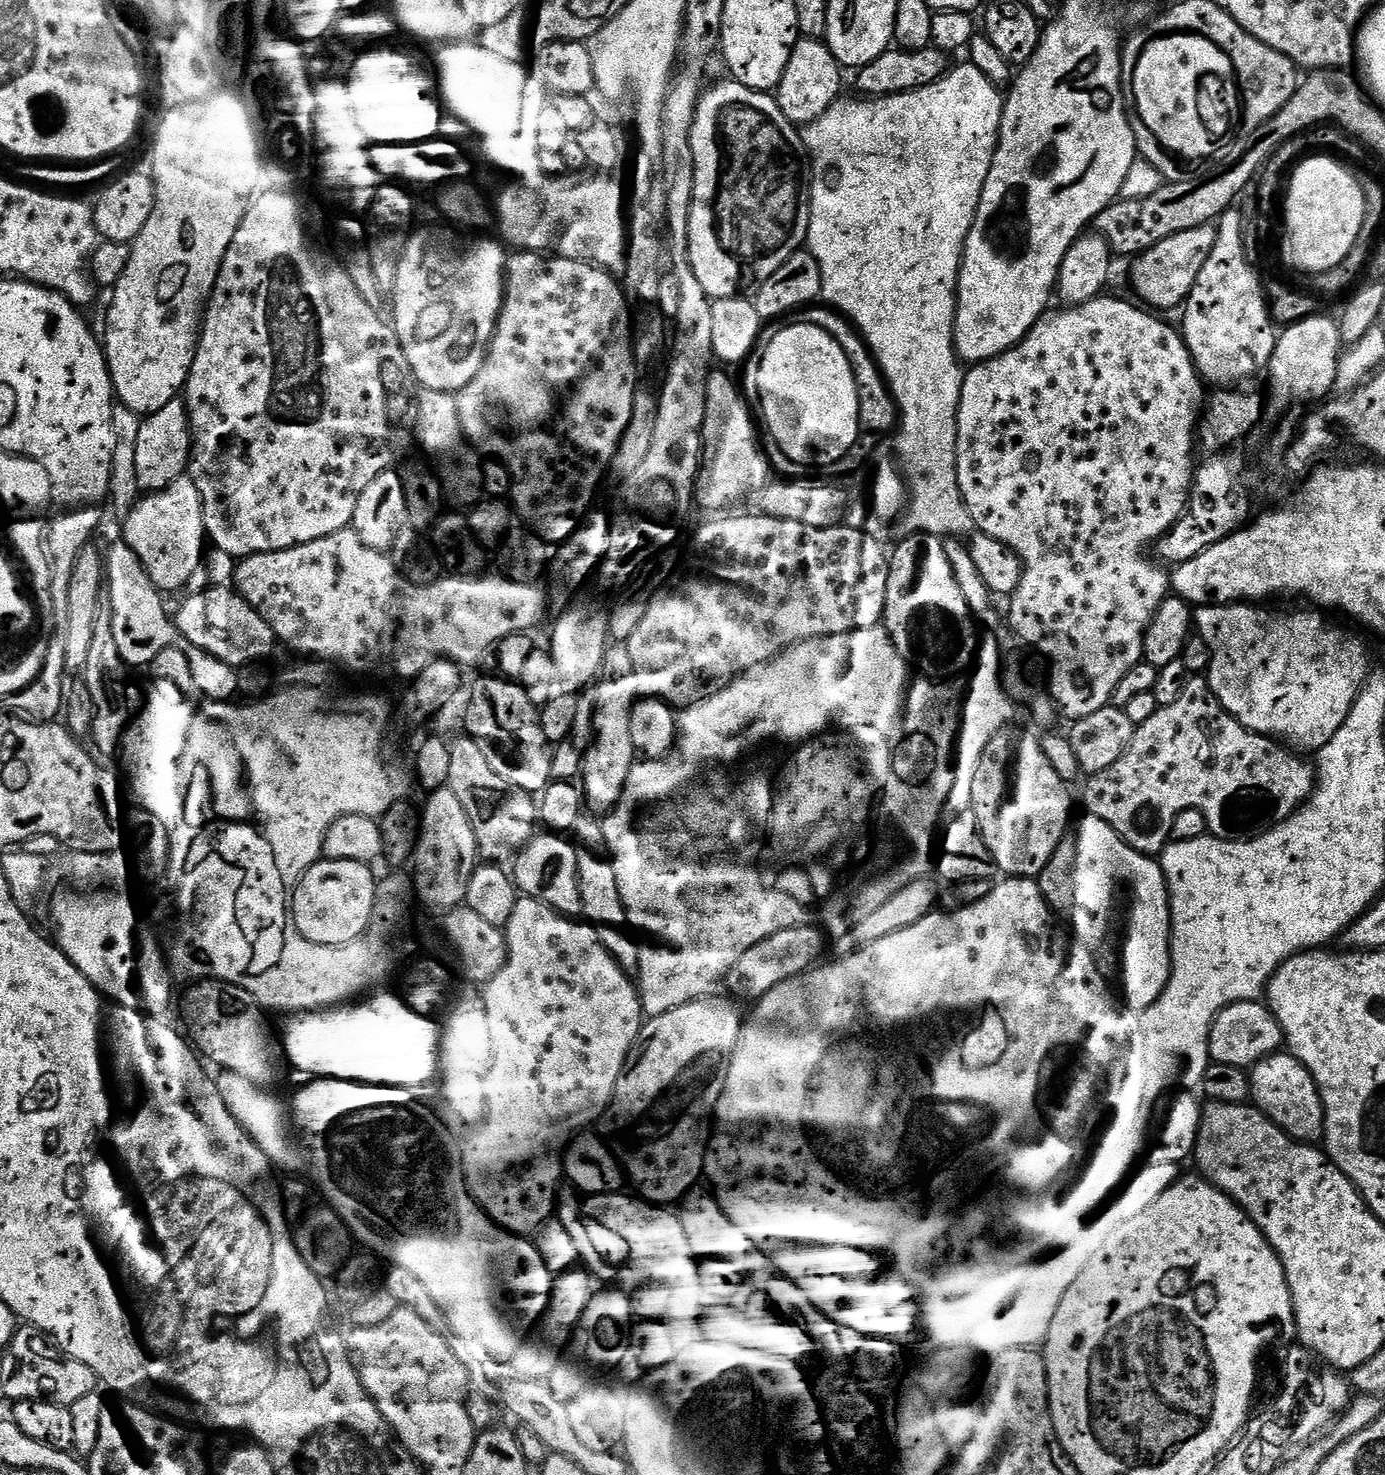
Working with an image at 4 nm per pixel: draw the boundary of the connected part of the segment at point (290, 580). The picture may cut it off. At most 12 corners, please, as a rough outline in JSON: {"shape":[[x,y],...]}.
{"shape":[[347,527],[243,557],[283,647],[360,676],[476,664],[539,583],[411,584]]}

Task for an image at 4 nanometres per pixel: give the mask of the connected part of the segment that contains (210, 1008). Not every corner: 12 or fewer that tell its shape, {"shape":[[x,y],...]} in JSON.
{"shape":[[197,980],[184,1024],[209,1065],[268,1090],[286,1057],[260,1003]]}

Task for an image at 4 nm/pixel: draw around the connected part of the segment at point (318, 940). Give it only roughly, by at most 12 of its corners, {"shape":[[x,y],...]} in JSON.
{"shape":[[319,859],[290,892],[315,944],[364,935],[378,881],[362,862]]}

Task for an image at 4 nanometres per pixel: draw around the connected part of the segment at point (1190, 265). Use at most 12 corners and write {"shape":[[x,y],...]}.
{"shape":[[1216,228],[1160,240],[1131,261],[1133,290],[1149,309],[1188,299]]}

